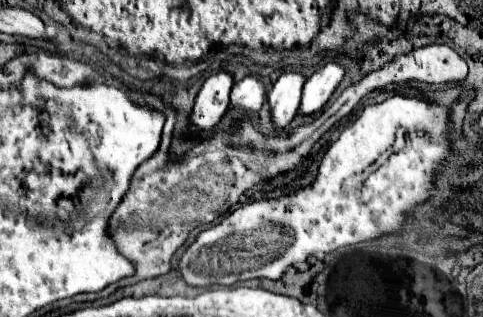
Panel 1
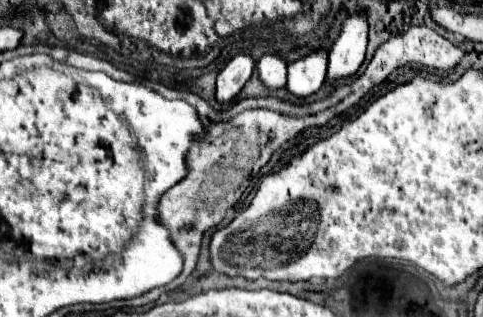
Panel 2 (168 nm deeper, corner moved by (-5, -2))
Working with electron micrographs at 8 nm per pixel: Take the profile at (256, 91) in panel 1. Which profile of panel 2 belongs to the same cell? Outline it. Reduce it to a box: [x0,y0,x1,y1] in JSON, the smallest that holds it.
[257,53,287,89]

